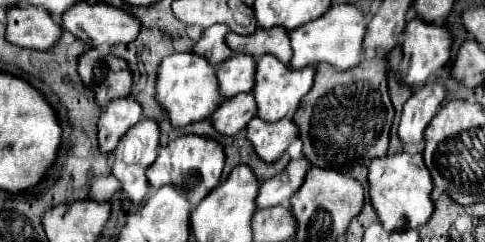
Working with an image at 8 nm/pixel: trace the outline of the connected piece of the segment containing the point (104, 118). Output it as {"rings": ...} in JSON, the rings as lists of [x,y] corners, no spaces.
{"rings":[[[113,99],[99,119],[99,147],[109,153],[117,147],[119,139],[143,117],[143,107],[133,99]]]}

